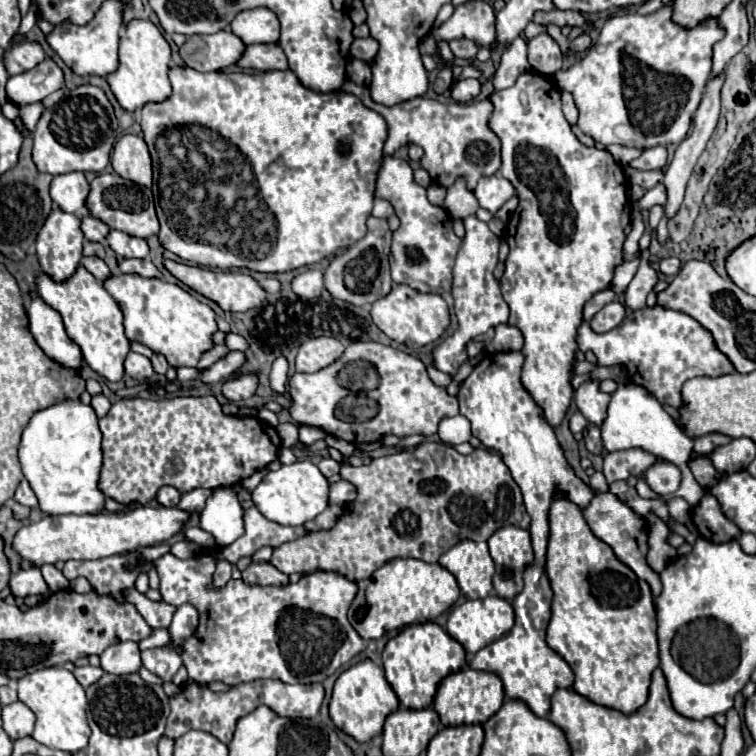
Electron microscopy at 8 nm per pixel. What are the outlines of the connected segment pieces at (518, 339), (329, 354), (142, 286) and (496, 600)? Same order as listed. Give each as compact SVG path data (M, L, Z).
M500 324L496 328L496 336L492 338L492 342L488 344L488 352L496 354L496 352L510 352L510 350L522 350L524 346L524 336L516 326L510 324Z
M318 338L308 340L300 346L296 356L296 370L298 372L318 372L330 364L334 364L344 354L344 346L334 338Z
M112 274L102 280L102 286L118 302L124 314L126 338L130 342L142 342L154 352L162 352L170 366L196 366L202 352L212 348L212 334L218 330L214 310L198 302L178 284L138 274Z
M492 594L484 600L466 600L464 604L456 606L450 612L450 618L446 622L446 632L454 640L458 640L468 654L476 654L484 646L492 644L494 640L498 640L506 632L510 632L512 626L514 626L514 608L512 608L512 604L508 600Z

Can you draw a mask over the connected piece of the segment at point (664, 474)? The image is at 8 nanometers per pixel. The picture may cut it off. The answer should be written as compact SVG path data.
M658 462L654 468L650 468L650 472L646 472L644 480L656 494L672 496L680 488L680 470L674 464Z

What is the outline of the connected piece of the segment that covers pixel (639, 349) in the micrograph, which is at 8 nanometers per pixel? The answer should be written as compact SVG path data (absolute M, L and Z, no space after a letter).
M660 306L636 310L626 316L620 326L604 334L594 332L586 322L582 322L578 326L576 340L578 348L582 352L592 350L602 366L624 366L634 384L644 386L656 396L658 402L674 408L682 402L680 388L686 380L694 376L722 376L734 372L734 368L730 368L730 360L726 360L726 356L714 348L710 332L706 332L694 318Z

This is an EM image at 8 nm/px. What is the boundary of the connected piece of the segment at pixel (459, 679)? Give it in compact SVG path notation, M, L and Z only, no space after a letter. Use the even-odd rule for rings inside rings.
M466 668L446 676L440 682L432 706L438 712L442 726L462 726L462 724L484 724L488 718L492 718L500 710L502 704L504 704L502 680L492 672Z

